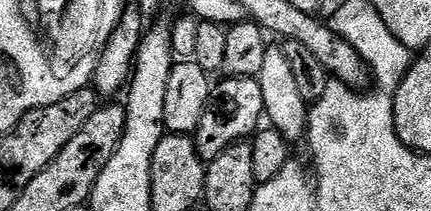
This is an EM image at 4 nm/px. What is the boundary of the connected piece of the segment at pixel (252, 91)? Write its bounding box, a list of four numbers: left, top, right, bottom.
[192,75,266,165]

